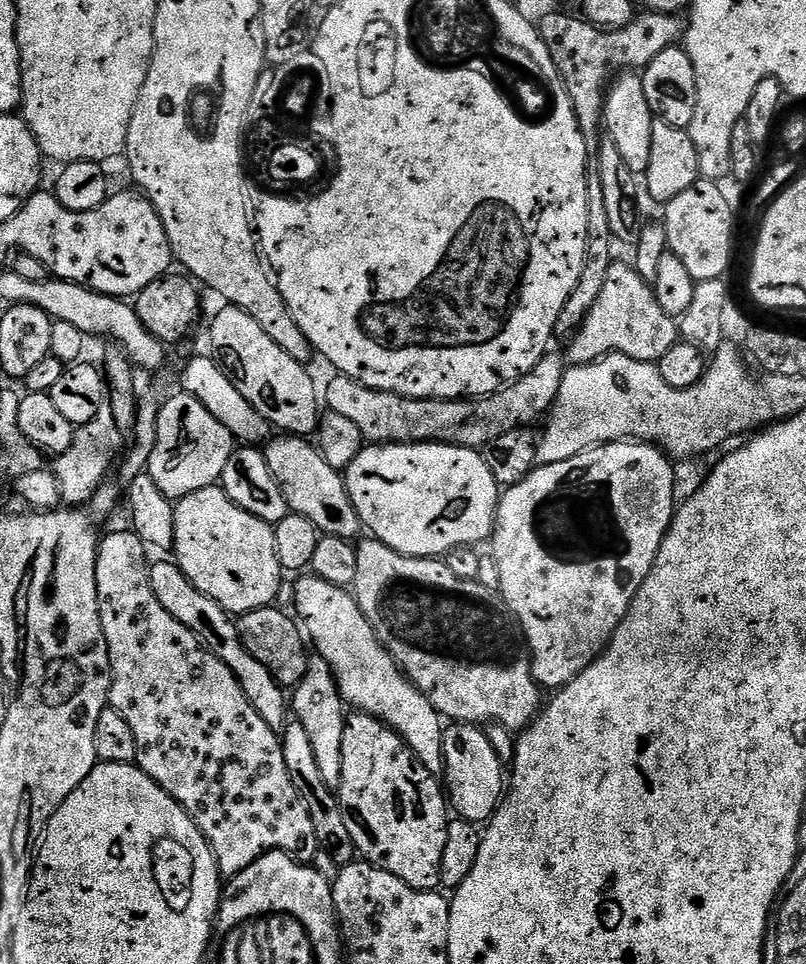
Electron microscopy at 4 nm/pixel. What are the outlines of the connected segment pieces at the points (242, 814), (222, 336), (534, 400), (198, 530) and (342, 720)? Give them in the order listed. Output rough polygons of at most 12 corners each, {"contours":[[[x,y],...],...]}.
{"contours":[[[96,551],[110,706],[221,877],[316,857],[277,732],[150,590]],[[231,306],[210,352],[273,429],[311,437],[318,384]],[[546,354],[491,396],[415,400],[349,376],[327,411],[377,444],[483,449],[556,401],[565,369]],[[220,486],[174,507],[174,562],[229,614],[275,601],[273,525]],[[309,659],[291,693],[326,786],[339,789],[346,705],[332,668]]]}

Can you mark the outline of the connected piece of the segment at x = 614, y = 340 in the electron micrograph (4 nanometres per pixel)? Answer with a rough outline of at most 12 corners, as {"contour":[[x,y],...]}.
{"contour":[[614,262],[568,364],[658,362],[678,324],[631,263]]}

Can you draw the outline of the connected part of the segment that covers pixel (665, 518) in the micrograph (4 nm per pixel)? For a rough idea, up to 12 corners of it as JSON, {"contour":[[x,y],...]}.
{"contour":[[631,438],[504,488],[499,595],[565,688],[630,610],[678,507]]}

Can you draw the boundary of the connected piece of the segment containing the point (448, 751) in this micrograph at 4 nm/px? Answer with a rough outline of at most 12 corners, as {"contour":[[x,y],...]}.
{"contour":[[483,727],[444,729],[446,796],[461,820],[492,819],[506,768]]}

